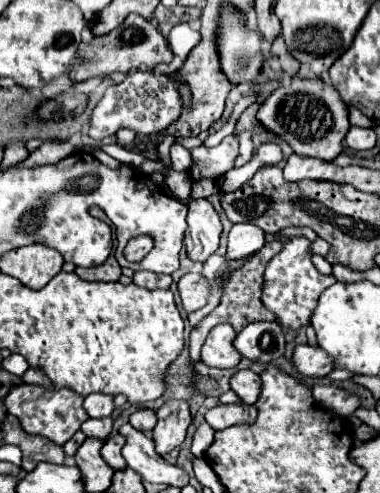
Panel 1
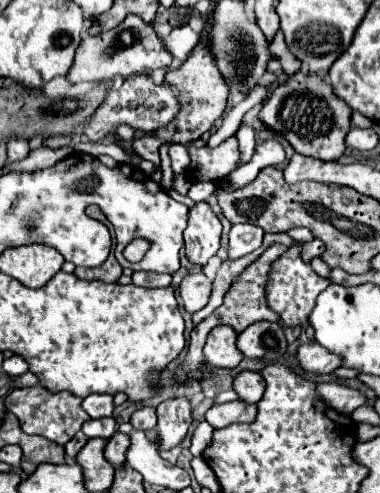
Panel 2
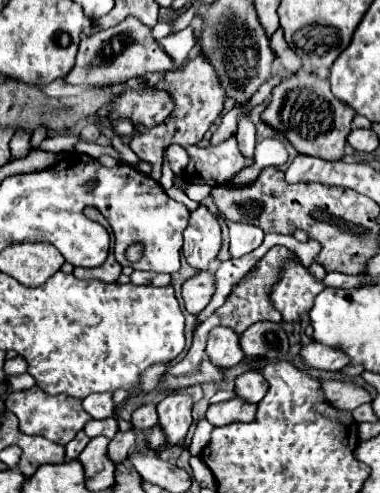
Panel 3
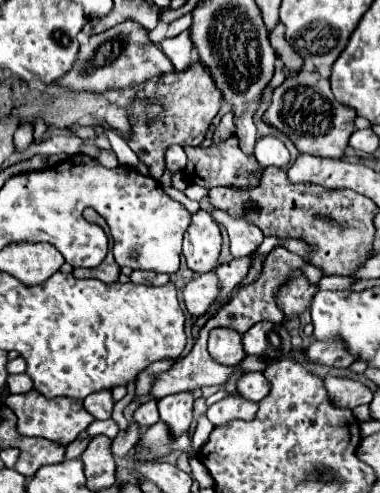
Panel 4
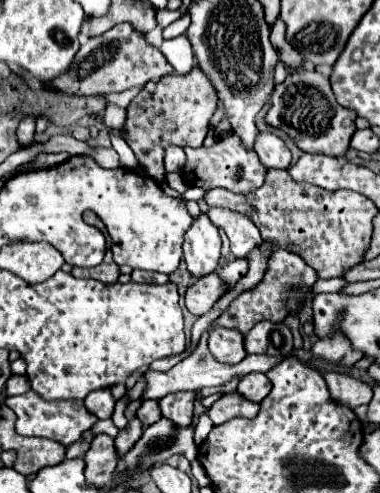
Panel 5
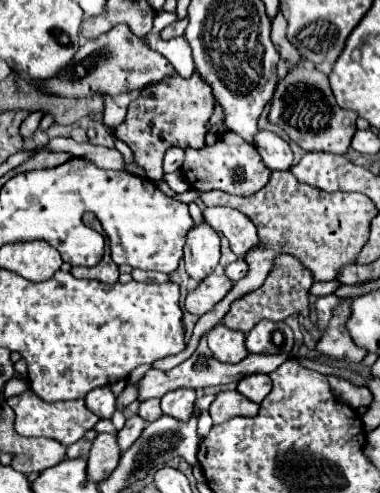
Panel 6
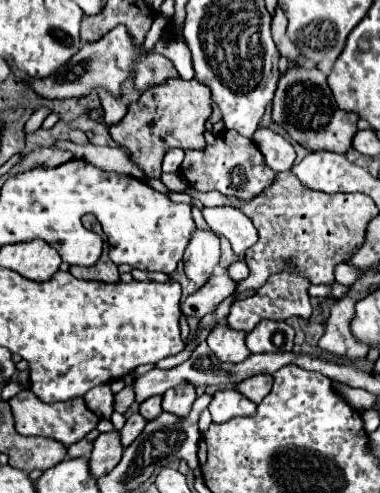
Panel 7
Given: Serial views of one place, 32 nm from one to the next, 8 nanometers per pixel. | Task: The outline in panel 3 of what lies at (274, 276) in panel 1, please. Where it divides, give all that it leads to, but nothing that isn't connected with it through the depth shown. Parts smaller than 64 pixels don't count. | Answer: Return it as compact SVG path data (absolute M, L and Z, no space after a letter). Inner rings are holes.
M292 252L292 258L284 260L276 282L272 284L270 302L282 314L284 322L300 322L312 310L320 290L324 290L324 282L314 278Z

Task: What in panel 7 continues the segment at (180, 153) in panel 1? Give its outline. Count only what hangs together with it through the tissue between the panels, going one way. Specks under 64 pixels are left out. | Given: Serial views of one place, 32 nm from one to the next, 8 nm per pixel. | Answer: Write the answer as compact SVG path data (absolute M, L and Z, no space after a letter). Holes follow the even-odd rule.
M170 148L170 150L166 152L166 156L164 156L162 172L178 172L182 160L184 160L184 150L180 150L180 148Z

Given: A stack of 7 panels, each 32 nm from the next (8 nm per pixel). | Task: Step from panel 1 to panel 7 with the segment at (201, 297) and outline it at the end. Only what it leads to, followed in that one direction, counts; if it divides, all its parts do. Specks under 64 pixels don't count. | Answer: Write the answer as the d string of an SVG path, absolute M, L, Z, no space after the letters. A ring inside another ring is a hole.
M212 274L202 288L184 300L182 314L202 318L208 312L214 312L214 308L234 292L234 288L236 282L228 274Z

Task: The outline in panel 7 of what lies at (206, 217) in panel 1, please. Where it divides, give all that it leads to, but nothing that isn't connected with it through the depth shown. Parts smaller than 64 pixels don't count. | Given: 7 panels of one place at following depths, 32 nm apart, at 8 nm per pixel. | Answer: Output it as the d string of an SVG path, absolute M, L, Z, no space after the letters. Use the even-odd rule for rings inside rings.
M194 230L188 248L184 252L184 272L190 280L196 282L196 288L200 288L200 284L204 284L208 280L208 276L212 274L214 266L220 260L220 238L212 232L212 230Z

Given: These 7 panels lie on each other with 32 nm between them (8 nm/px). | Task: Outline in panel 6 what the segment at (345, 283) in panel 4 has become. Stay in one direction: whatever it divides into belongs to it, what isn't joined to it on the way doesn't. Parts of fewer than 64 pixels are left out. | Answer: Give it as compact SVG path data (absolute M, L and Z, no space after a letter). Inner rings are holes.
M328 280L328 282L316 282L312 284L312 296L324 296L324 294L330 294L334 292L338 286L342 286L338 280Z

